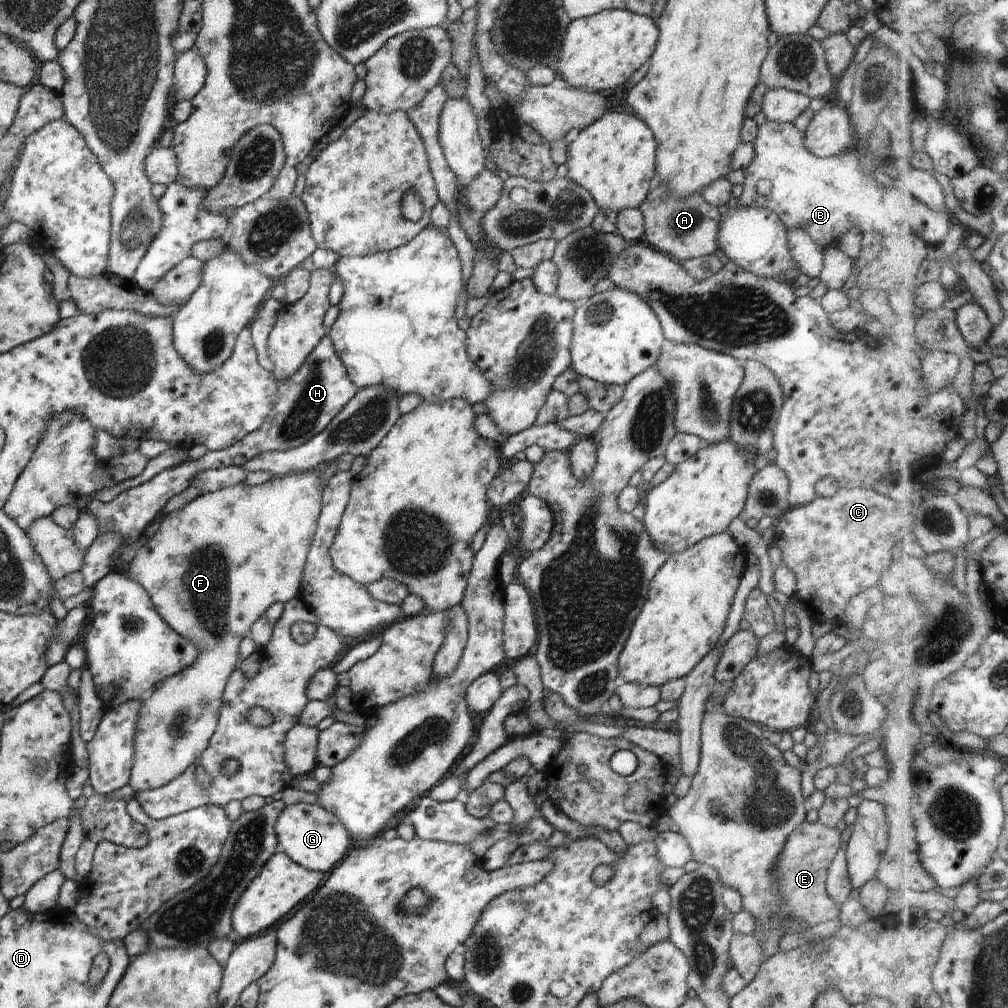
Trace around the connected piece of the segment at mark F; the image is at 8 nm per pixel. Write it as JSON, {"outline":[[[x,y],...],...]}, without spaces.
{"outline":[[[323,467],[292,473],[283,477],[272,477],[261,485],[246,486],[244,483],[240,483],[201,494],[180,510],[164,516],[158,530],[146,541],[146,544],[141,549],[137,550],[134,560],[129,562],[125,575],[146,589],[157,613],[172,630],[175,630],[179,635],[182,635],[186,640],[194,643],[200,649],[197,659],[188,668],[182,669],[179,673],[159,683],[147,699],[144,698],[141,700],[141,711],[135,724],[136,732],[134,733],[133,740],[134,758],[129,778],[129,784],[135,791],[147,791],[167,785],[171,780],[182,775],[190,765],[193,765],[194,761],[199,760],[201,752],[208,746],[210,737],[216,730],[226,683],[230,675],[238,670],[238,665],[240,664],[239,646],[242,640],[248,636],[251,626],[258,618],[264,615],[264,612],[268,610],[271,604],[277,601],[285,603],[298,596],[302,573],[307,561],[307,554],[317,529],[318,515],[321,513],[322,508],[322,490],[324,490],[323,480],[321,479],[322,469]]]}

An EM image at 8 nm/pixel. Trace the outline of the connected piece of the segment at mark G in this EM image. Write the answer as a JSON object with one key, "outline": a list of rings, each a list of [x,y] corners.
{"outline":[[[297,803],[285,806],[277,818],[275,831],[280,852],[286,853],[290,860],[293,860],[296,864],[302,866],[302,868],[324,874],[329,874],[346,856],[346,852],[348,852],[348,848],[352,844],[352,838],[347,828],[334,813],[331,813],[320,805],[311,805],[310,803]]]}

